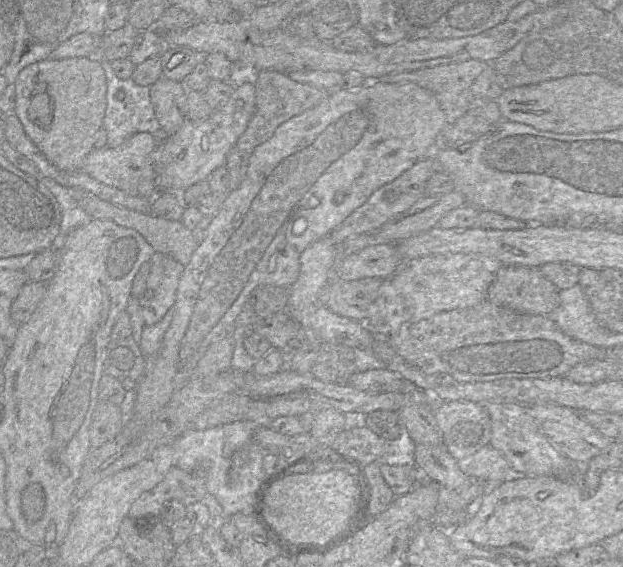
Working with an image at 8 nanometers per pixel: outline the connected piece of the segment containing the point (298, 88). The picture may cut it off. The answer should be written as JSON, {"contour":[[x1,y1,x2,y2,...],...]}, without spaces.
{"contour":[[261,70,254,76,256,103,253,117,244,133,226,156,225,167,229,173,229,190,239,187,246,176,249,158,253,150,272,137,279,125,290,118,318,105,326,95,319,88,299,83,291,79,287,73,274,70]]}

